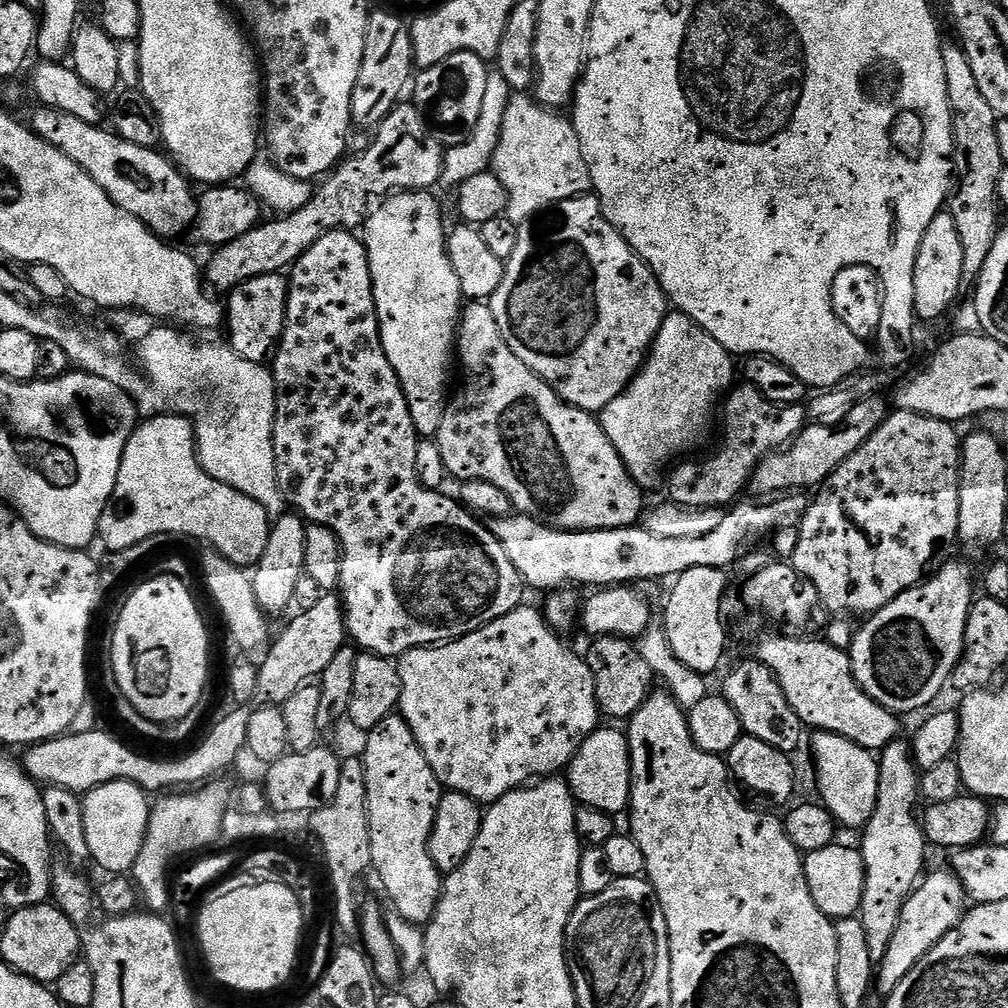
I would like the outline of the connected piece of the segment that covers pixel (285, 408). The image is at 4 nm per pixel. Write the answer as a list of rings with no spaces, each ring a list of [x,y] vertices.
[[[339,228],[333,232],[322,234],[310,250],[306,250],[297,258],[290,269],[288,280],[288,305],[284,319],[284,333],[280,339],[280,347],[271,361],[272,377],[276,380],[276,417],[274,418],[274,462],[278,486],[282,490],[285,501],[292,504],[297,513],[303,516],[308,524],[321,524],[336,535],[340,543],[340,586],[339,595],[344,607],[344,620],[347,624],[347,635],[357,649],[373,652],[375,656],[399,658],[415,648],[426,648],[437,644],[447,644],[449,640],[457,640],[468,632],[478,630],[515,608],[521,607],[520,600],[526,593],[523,578],[514,568],[514,562],[506,558],[506,550],[502,550],[502,542],[490,534],[490,530],[467,508],[455,499],[443,496],[443,491],[425,488],[416,473],[416,446],[418,433],[414,426],[414,418],[410,418],[410,406],[404,396],[404,388],[400,385],[400,375],[390,366],[390,358],[386,358],[384,347],[380,341],[380,323],[376,317],[376,303],[372,293],[372,275],[368,261],[368,249],[363,239],[355,231]]]

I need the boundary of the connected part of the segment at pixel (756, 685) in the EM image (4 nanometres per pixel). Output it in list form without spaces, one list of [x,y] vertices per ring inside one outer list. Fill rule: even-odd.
[[[759,658],[744,660],[724,680],[722,695],[730,706],[734,706],[734,714],[742,722],[747,735],[758,738],[762,742],[770,742],[778,750],[789,754],[795,753],[800,743],[805,743],[806,726],[794,714],[794,706],[786,702],[786,694],[782,694],[782,686],[778,686],[778,678]]]

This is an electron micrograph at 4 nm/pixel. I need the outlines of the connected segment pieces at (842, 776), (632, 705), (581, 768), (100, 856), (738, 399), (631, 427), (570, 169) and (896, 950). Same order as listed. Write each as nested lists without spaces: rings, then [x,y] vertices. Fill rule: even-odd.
[[[813,731],[810,744],[811,740],[812,760],[816,763],[816,784],[820,787],[819,799],[841,829],[863,830],[870,822],[878,802],[879,759],[869,749],[833,732]]]
[[[597,636],[591,641],[592,649],[586,652],[590,670],[594,674],[594,690],[598,694],[598,706],[609,721],[621,722],[631,718],[654,691],[654,673],[644,652],[636,649],[631,639],[622,636]]]
[[[601,726],[578,750],[566,769],[566,779],[572,795],[585,808],[602,810],[609,814],[627,813],[632,803],[632,763],[628,738],[619,727]]]
[[[115,780],[87,793],[83,801],[86,842],[90,846],[92,860],[100,863],[105,873],[131,873],[144,845],[144,835],[148,832],[150,800],[144,789],[125,780]]]
[[[744,382],[741,385],[741,388],[733,387],[723,401],[724,437],[720,440],[720,449],[713,456],[696,460],[693,464],[677,463],[667,473],[667,499],[671,503],[684,508],[723,509],[735,505],[743,497],[740,495],[744,488],[746,492],[749,487],[757,466],[773,452],[791,444],[803,430],[806,423],[804,404],[771,404],[751,384]]]
[[[679,310],[669,311],[654,338],[652,348],[648,351],[648,359],[644,361],[640,373],[633,378],[627,390],[614,398],[614,402],[610,402],[610,406],[606,406],[598,416],[614,450],[618,450],[624,465],[628,467],[628,473],[641,489],[649,490],[648,488],[654,487],[659,480],[661,483],[662,476],[659,476],[659,472],[663,473],[673,461],[680,458],[675,456],[690,451],[707,434],[716,399],[718,404],[721,397],[733,387],[732,379],[738,376],[737,365],[735,368],[732,360],[734,361],[733,353],[724,349],[706,330],[702,330],[702,326],[698,326]]]
[[[514,94],[510,98],[506,106],[506,118],[502,118],[502,134],[498,138],[490,168],[502,182],[502,186],[506,186],[506,214],[510,222],[517,226],[527,225],[533,218],[564,200],[573,200],[575,196],[587,196],[592,192],[590,170],[586,166],[586,158],[582,158],[582,146],[578,142],[578,134],[571,119],[559,111],[544,107],[539,100],[528,94]]]
[[[945,870],[927,875],[902,906],[898,930],[894,930],[894,938],[890,938],[890,946],[886,946],[886,954],[874,976],[875,991],[880,991],[881,997],[888,997],[926,953],[939,949],[942,938],[959,926],[969,907],[968,894],[954,872]]]

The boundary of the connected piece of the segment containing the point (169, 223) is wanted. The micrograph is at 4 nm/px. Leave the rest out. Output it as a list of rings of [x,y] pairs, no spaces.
[[[43,106],[37,109],[30,121],[32,131],[86,170],[126,214],[138,218],[161,238],[180,236],[195,225],[197,193],[192,193],[189,177],[163,151],[126,142],[115,131],[107,132],[100,124],[82,122],[74,114],[62,114],[62,110]]]

